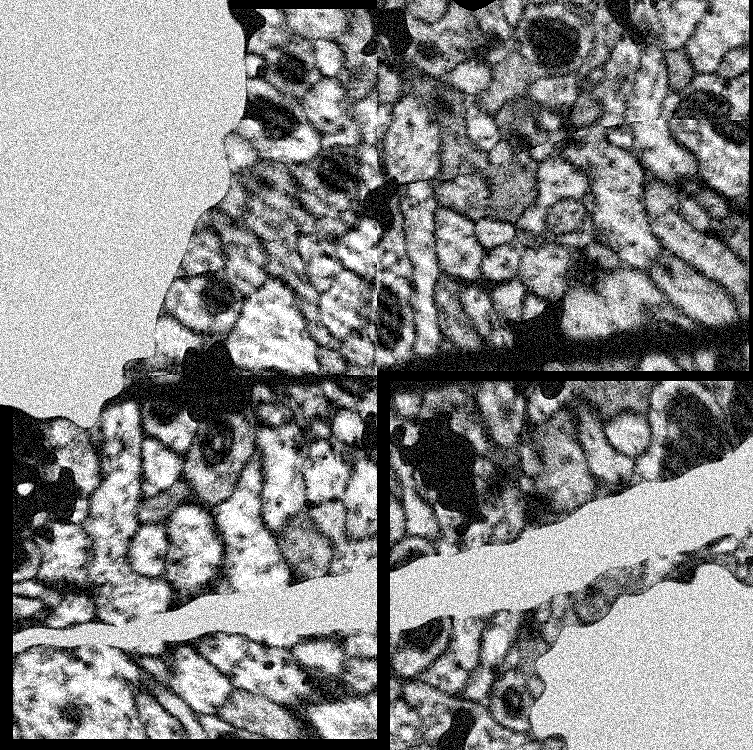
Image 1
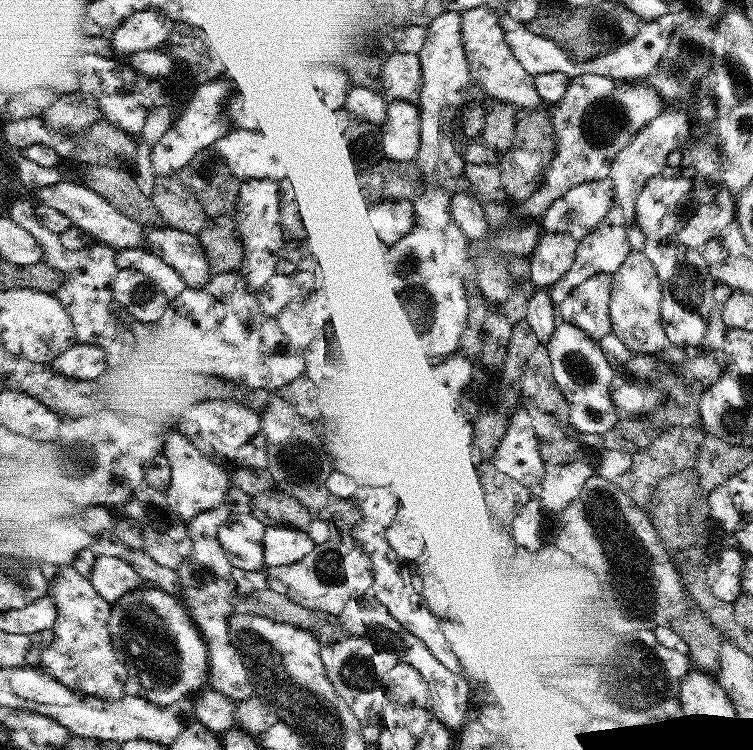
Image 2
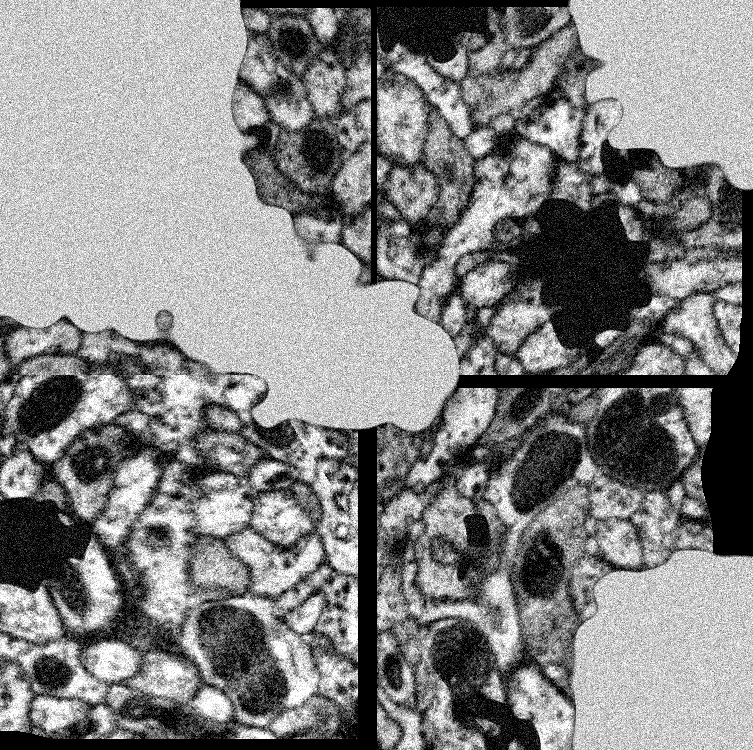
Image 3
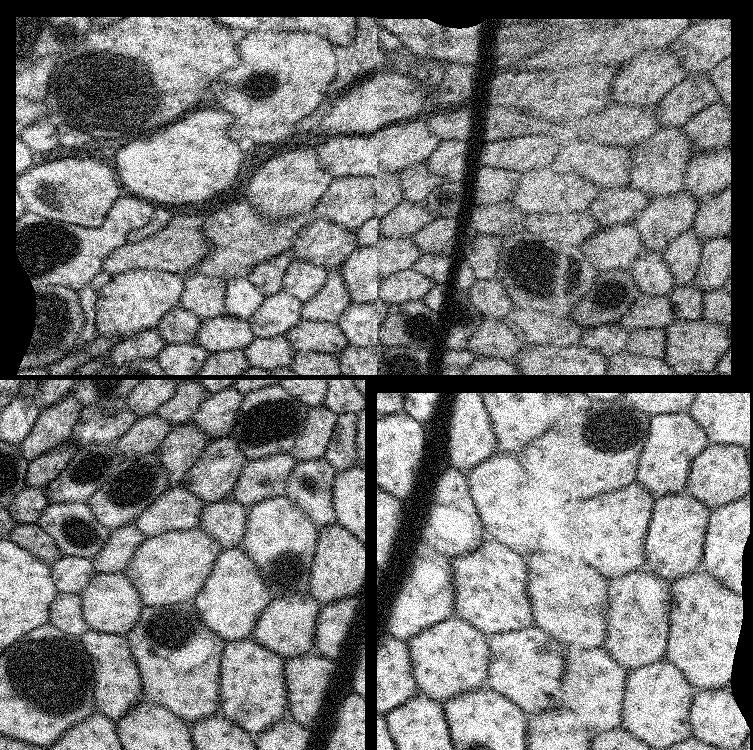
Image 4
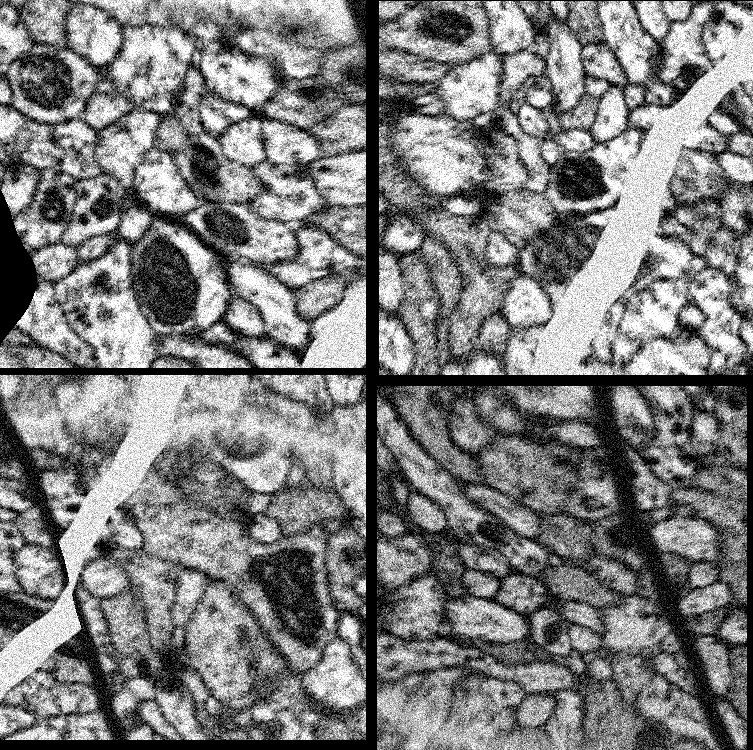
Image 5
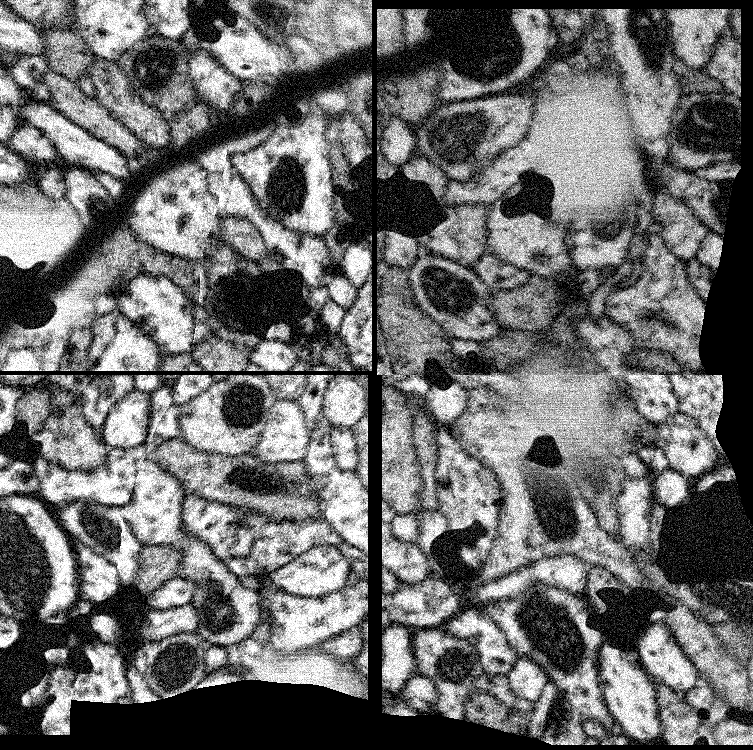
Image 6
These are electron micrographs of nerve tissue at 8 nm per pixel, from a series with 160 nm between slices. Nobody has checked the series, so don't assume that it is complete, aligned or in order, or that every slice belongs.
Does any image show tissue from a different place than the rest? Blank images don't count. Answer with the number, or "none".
4

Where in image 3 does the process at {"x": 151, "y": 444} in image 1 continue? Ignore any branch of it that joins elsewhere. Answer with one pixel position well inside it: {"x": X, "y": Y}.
{"x": 19, "y": 478}

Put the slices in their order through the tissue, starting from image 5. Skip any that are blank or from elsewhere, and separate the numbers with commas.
5, 6, 2, 3, 1

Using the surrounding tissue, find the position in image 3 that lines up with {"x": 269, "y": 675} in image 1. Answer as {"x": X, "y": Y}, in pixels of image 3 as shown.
{"x": 171, "y": 636}

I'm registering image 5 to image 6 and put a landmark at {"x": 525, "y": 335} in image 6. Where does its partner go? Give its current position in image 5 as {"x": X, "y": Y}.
{"x": 307, "y": 476}

